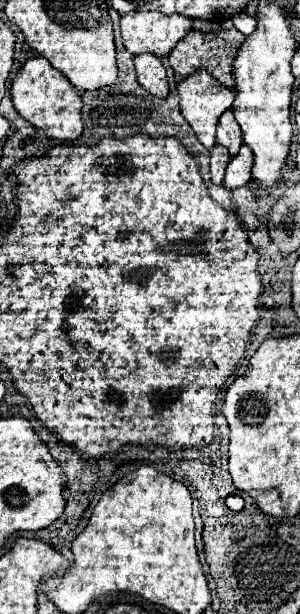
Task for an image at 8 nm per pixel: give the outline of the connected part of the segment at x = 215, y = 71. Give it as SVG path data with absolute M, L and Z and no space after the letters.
M222 22L220 24L220 32L218 34L202 34L198 30L190 30L176 46L174 50L168 54L168 62L174 68L176 74L180 76L188 76L198 68L204 68L208 74L212 74L216 80L220 80L224 86L234 88L234 76L232 76L232 62L234 56L240 48L240 44L244 42L244 34L240 34L232 24Z

